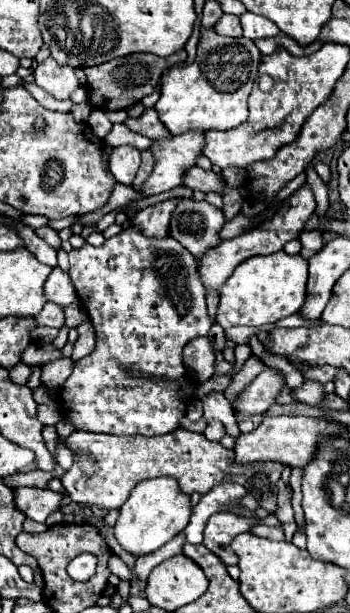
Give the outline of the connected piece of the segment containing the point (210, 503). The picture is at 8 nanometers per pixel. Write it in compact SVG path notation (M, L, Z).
M223 482L223 484L215 486L215 490L209 490L207 496L203 494L199 504L193 508L189 526L183 530L187 536L187 542L191 542L191 544L203 542L203 528L205 528L209 516L215 512L231 512L231 514L237 514L243 518L255 518L255 512L241 504L243 496L245 496L245 488L235 482Z

